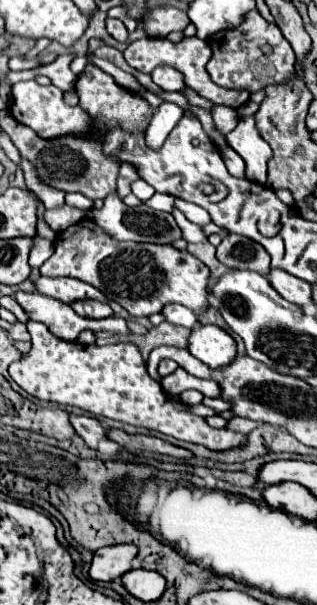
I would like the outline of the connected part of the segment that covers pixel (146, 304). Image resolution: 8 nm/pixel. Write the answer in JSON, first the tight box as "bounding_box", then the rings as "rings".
{"bounding_box":[40,217,210,317],"rings":[[[90,217],[56,235],[54,255],[40,267],[40,275],[86,281],[108,295],[108,299],[120,303],[132,317],[158,313],[166,303],[186,305],[194,313],[210,309],[210,269],[200,259],[188,251],[178,251],[172,245],[114,241]]]}

